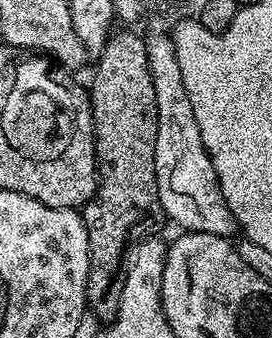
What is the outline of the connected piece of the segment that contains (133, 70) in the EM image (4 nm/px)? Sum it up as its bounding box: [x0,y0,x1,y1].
[82,28,164,320]

